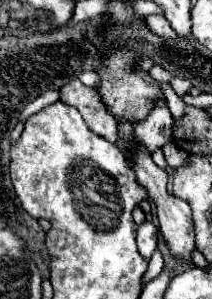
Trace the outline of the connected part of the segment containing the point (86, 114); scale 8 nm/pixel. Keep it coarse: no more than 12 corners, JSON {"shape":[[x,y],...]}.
{"shape":[[78,78],[60,88],[90,130],[116,142],[118,120]]}

